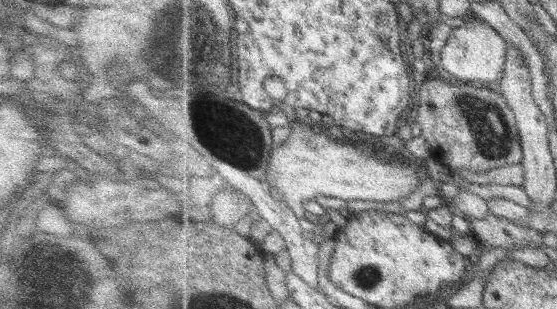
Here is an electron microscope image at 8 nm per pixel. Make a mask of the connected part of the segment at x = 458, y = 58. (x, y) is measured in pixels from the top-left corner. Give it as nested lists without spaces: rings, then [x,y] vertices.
[[[475,18],[474,22],[466,22],[457,27],[449,37],[441,53],[441,67],[453,74],[462,83],[478,86],[498,86],[504,79],[510,44],[508,40],[494,27],[485,21]]]

